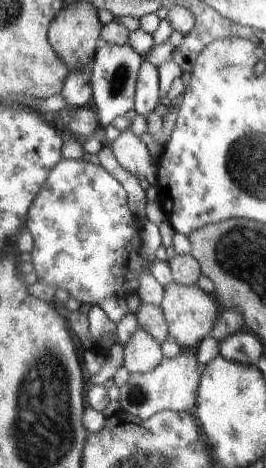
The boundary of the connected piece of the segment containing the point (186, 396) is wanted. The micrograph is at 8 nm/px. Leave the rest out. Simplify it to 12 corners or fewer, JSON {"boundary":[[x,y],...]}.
{"boundary":[[196,350],[131,374],[124,412],[194,412],[202,367]]}

